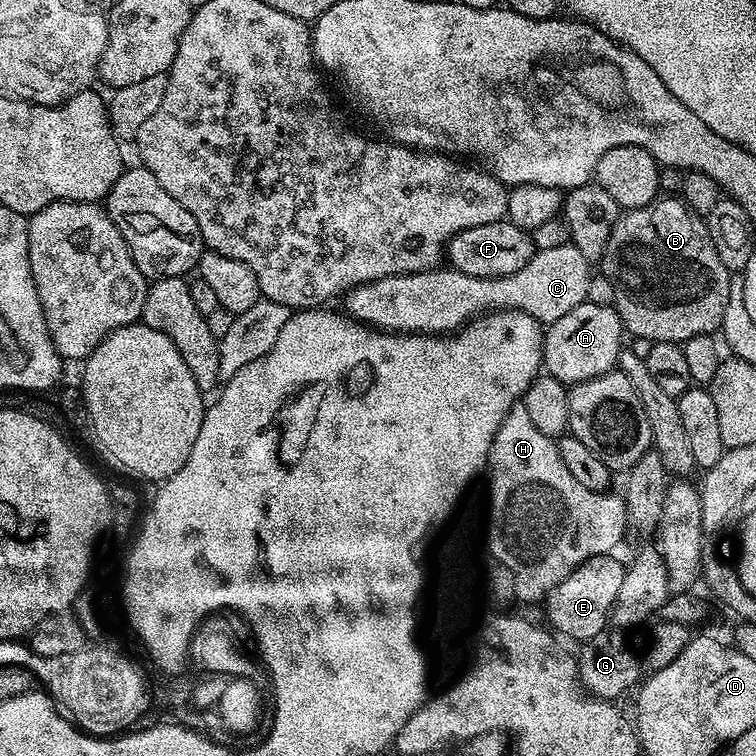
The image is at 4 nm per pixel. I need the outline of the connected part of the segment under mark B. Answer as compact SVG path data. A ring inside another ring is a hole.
M664 194L659 198L650 201L641 208L629 208L621 211L620 217L616 220L616 225L612 228L610 238L606 242L604 259L602 261L602 275L614 286L614 307L620 315L620 322L625 333L633 332L636 336L641 336L647 342L670 342L680 344L681 342L694 338L695 335L712 334L721 327L723 322L723 311L726 309L727 296L730 294L730 273L722 258L718 258L718 250L714 250L714 242L708 233L708 226L703 215L697 214L684 203L683 199L672 194Z

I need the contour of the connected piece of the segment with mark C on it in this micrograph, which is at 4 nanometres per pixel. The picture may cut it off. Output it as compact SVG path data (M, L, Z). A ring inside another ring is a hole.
M569 242L554 249L533 251L530 262L526 262L522 270L487 280L467 276L448 266L378 278L350 289L342 300L343 311L373 330L397 334L451 334L483 317L483 312L500 314L505 310L517 314L525 312L530 319L541 320L541 325L547 326L588 300L588 268L590 261Z

